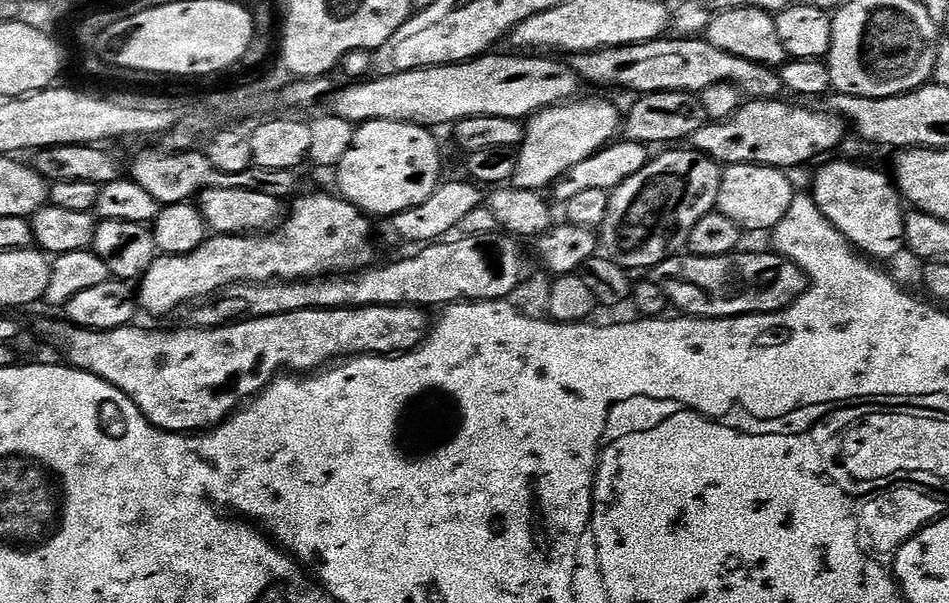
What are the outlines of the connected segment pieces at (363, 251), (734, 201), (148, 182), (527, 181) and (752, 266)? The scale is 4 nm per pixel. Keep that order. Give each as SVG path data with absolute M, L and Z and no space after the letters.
M312 192L309 196L299 196L291 201L292 208L290 204L290 211L283 217L279 227L267 234L213 235L205 239L204 244L198 246L198 250L185 256L157 255L150 270L146 270L138 281L139 307L143 311L145 308L152 316L168 316L175 308L215 296L220 289L229 288L232 284L291 282L323 278L333 274L351 274L369 267L375 261L372 260L376 256L377 248L374 243L374 224L365 213L336 194L327 196L324 192Z
M730 164L721 171L716 208L730 218L741 230L771 233L786 218L794 195L792 180L787 171L765 164Z
M163 151L138 153L132 160L132 172L130 172L131 180L138 182L138 186L142 186L142 190L148 191L162 206L195 201L200 193L211 188L225 188L226 190L245 188L281 198L291 197L297 191L297 189L295 190L297 177L290 172L263 172L261 168L254 166L242 174L222 174L222 170L218 170L212 165L210 158L203 151Z
M576 98L566 104L543 108L527 121L524 140L517 151L515 187L526 190L548 190L578 162L586 162L594 154L617 139L622 128L622 112L608 100Z
M737 250L718 258L691 254L672 256L650 269L650 279L673 309L681 308L685 317L705 320L781 312L808 289L808 275L796 265L795 260L772 250L744 251Z

